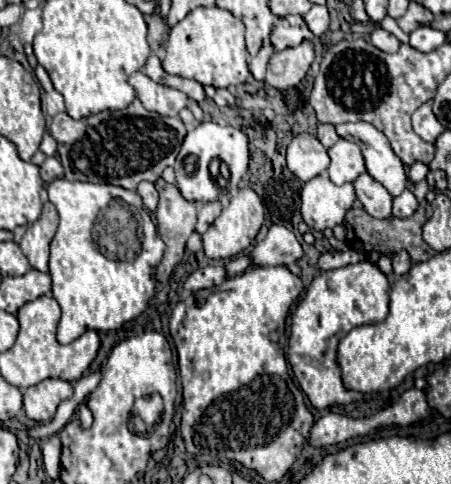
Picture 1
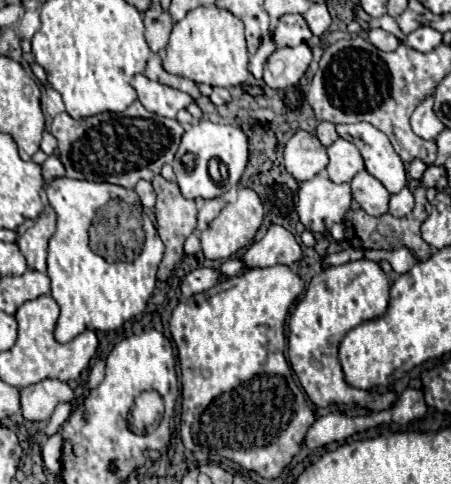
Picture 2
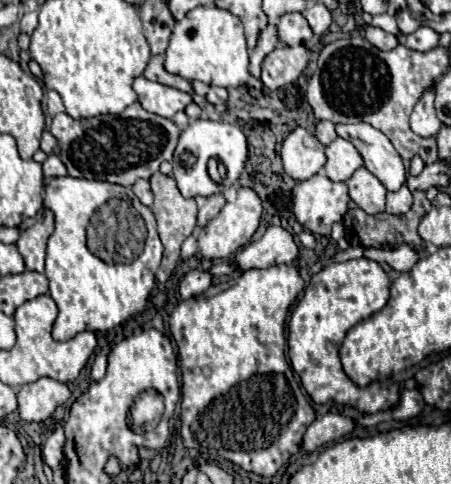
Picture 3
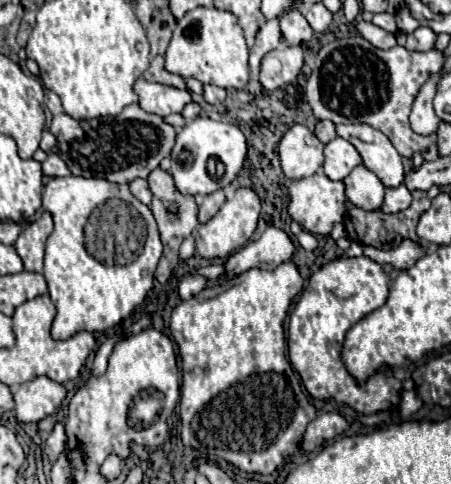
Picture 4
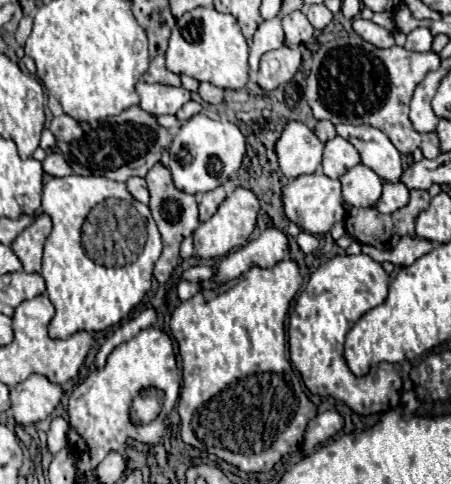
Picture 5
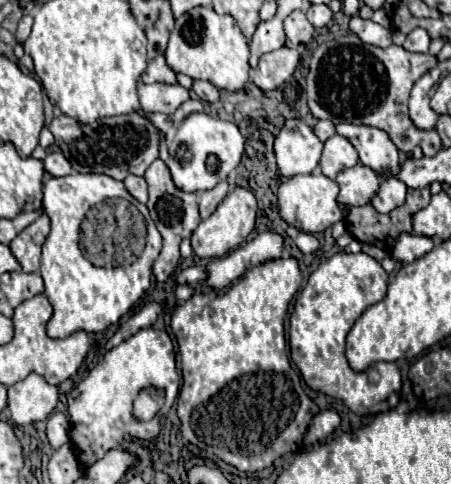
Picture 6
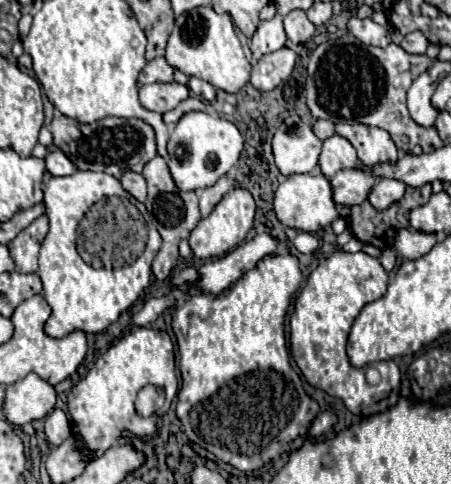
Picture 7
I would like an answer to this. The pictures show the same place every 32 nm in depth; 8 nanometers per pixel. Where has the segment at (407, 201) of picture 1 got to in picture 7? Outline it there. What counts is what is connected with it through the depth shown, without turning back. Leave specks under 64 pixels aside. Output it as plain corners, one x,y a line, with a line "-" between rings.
378,180
368,200
376,210
388,210
396,200
400,200
400,196
404,196
404,190
406,184
400,184
400,180

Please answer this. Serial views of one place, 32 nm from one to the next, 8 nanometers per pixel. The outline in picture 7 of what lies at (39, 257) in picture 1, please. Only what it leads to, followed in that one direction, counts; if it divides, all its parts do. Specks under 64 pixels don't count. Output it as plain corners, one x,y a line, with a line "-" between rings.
48,216
36,218
28,228
24,228
10,244
10,254
20,272
36,272
38,270
38,252
44,236
48,234

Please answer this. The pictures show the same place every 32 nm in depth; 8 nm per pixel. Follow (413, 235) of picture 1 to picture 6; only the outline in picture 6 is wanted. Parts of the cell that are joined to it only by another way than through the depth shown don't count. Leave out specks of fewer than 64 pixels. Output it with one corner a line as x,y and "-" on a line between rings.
424,188
424,190
408,190
408,198
402,206
394,208
390,214
378,214
372,204
366,204
366,206
358,206
358,208
348,208
348,214
346,214
346,228
348,232
358,240
358,242
364,242
364,244
372,244
372,246
378,246
382,250
388,250
396,244
398,236
404,234
404,232
412,232
412,216
420,210
420,208
426,208
428,206
428,200
430,200
430,190

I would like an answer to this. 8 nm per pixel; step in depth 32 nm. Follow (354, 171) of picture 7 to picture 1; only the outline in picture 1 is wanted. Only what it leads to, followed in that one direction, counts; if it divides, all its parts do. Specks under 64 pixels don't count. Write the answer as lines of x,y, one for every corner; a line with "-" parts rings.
362,174
356,182
356,196
364,204
364,210
374,218
392,218
392,196
370,174

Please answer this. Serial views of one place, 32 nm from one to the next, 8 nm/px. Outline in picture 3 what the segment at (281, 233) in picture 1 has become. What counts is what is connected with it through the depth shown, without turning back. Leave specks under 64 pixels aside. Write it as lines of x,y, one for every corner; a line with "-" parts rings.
268,226
266,234
258,242
250,242
234,256
234,262
240,266
240,270
292,264
294,260
298,260
298,246
292,234
282,226

